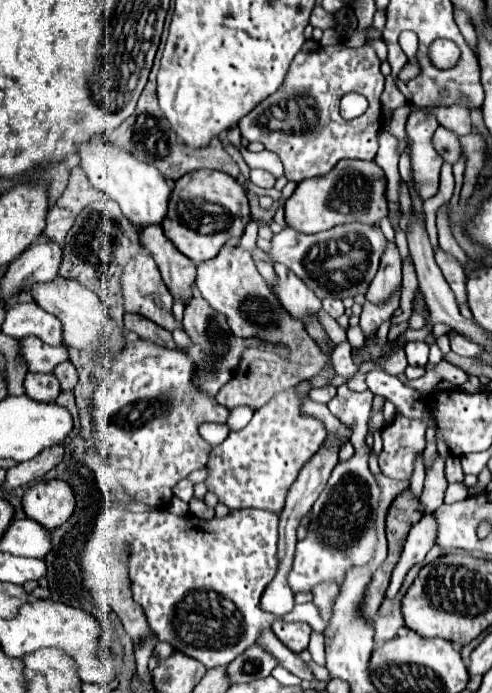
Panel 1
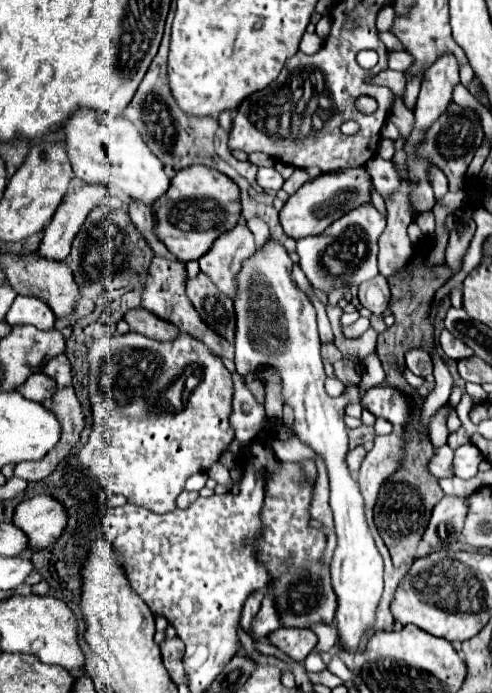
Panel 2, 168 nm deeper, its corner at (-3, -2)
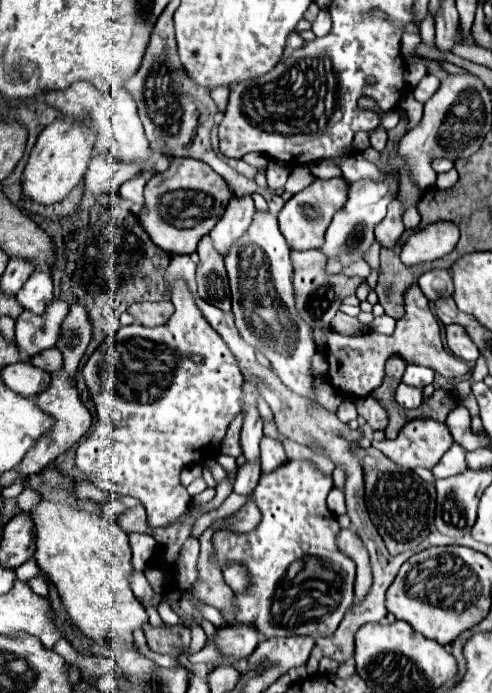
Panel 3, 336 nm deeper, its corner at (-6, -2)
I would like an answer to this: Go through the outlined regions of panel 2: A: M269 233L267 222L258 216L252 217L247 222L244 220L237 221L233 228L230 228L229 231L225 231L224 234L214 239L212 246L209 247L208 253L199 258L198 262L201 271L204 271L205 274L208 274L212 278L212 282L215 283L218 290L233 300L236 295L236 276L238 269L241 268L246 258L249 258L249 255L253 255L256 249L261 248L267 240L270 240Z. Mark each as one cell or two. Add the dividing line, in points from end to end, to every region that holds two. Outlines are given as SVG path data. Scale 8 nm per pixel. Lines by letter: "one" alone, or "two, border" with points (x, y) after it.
A: two, border (246, 222), (246, 225), (253, 234), (256, 248)

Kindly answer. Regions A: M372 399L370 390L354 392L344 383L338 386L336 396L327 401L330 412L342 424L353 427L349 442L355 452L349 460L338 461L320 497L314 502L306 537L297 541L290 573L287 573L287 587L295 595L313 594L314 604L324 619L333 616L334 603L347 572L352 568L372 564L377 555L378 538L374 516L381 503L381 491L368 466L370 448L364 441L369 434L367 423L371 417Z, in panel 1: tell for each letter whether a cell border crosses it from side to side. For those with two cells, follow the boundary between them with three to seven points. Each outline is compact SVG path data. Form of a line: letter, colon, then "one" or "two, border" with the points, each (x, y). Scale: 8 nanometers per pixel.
A: two, border (339, 586), (336, 583), (323, 582), (318, 584), (311, 592)

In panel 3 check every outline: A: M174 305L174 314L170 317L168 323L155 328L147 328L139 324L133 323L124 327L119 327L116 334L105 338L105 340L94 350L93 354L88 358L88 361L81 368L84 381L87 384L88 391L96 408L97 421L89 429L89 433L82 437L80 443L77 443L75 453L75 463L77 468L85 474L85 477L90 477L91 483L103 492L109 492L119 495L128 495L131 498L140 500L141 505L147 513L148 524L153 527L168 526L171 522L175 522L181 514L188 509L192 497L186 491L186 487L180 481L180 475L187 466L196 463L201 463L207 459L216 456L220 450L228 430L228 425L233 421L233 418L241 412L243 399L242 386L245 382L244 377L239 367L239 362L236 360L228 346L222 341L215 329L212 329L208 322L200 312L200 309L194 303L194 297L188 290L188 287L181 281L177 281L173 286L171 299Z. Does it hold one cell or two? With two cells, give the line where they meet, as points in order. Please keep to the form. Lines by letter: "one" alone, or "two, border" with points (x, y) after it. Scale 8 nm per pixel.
A: one

